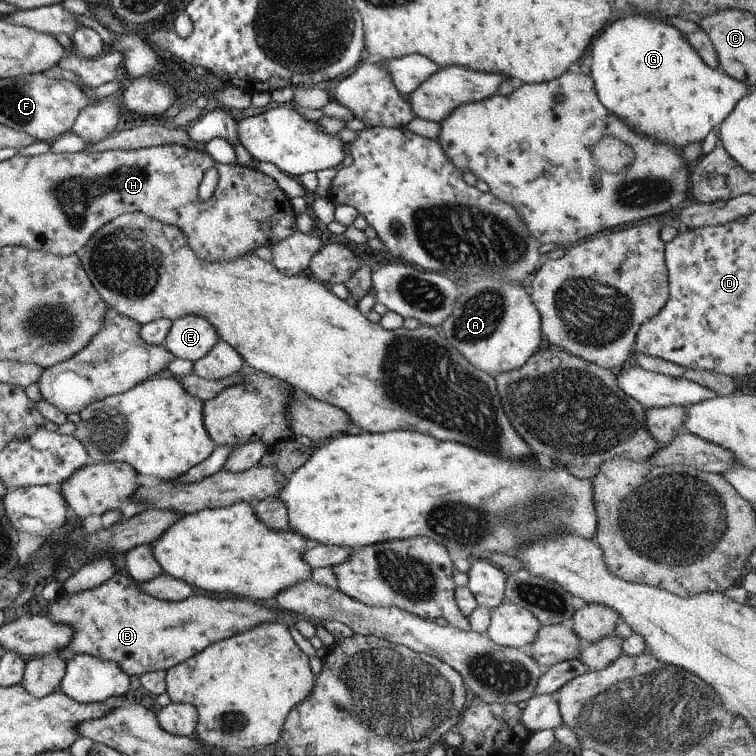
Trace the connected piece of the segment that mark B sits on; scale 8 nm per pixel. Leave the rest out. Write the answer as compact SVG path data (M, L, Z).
M122 573L112 575L104 584L87 591L73 595L64 595L62 592L48 604L46 617L59 623L66 623L73 628L73 639L67 648L58 654L64 660L75 654L94 655L96 658L117 662L128 676L133 674L142 676L144 673L158 669L168 670L215 642L250 630L262 623L279 620L272 607L242 597L222 598L202 593L199 596L190 595L181 601L161 601L144 594L135 586L132 578L127 578Z

